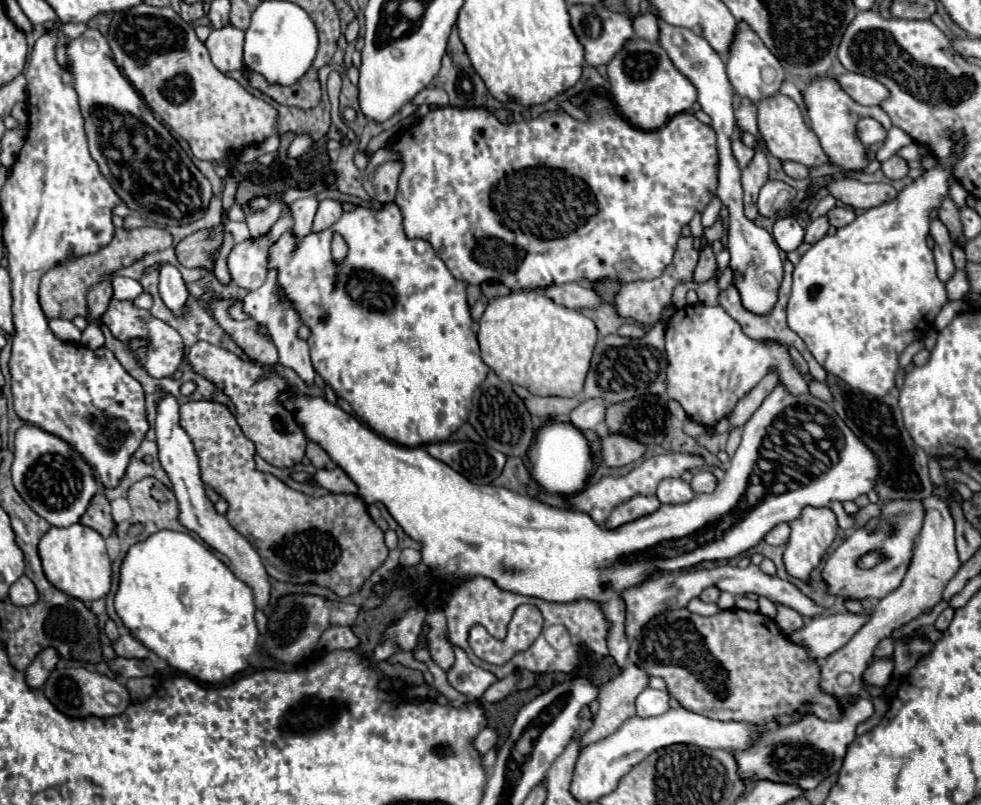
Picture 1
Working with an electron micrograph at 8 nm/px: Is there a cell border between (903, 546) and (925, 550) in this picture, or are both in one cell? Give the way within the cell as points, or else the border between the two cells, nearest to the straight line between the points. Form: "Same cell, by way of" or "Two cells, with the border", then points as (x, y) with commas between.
Two cells, with the border (875, 601), (882, 600), (891, 592), (897, 590), (905, 579), (914, 556), (916, 543), (923, 529), (926, 510), (922, 499)

